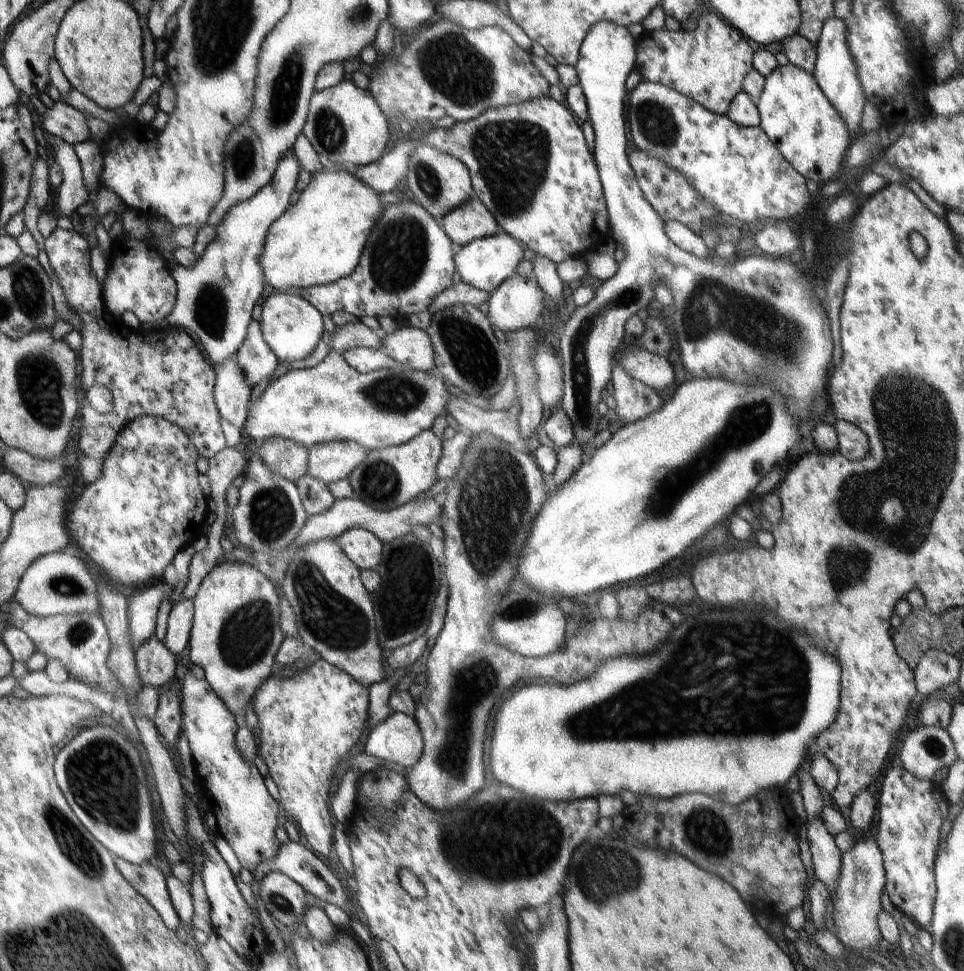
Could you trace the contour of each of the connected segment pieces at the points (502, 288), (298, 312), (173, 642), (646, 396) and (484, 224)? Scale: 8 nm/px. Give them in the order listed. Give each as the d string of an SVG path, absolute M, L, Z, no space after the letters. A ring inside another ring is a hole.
M514 273L491 292L486 316L504 334L526 329L544 313L543 300L543 290L534 279Z
M275 291L270 294L261 306L259 325L264 342L272 349L278 360L288 363L304 360L314 352L320 339L325 339L323 316L294 291Z
M192 599L180 600L172 606L168 617L164 646L174 655L180 654L189 644L193 627Z
M616 362L612 365L609 389L616 401L615 411L624 424L643 419L664 404L657 391L632 378Z
M470 199L462 206L451 210L440 226L451 238L455 247L463 247L474 239L498 234L498 223L480 199Z

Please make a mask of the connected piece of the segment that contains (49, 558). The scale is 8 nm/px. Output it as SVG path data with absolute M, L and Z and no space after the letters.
M72 550L56 551L37 558L24 571L12 600L18 601L26 612L37 617L98 613L97 584L84 560Z

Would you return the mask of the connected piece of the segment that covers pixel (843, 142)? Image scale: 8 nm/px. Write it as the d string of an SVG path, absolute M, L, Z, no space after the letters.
M792 63L779 65L765 77L765 87L756 106L761 118L759 127L806 180L820 185L835 180L851 145L850 133L813 75Z

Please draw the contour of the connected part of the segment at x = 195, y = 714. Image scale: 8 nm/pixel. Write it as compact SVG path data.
M190 672L180 681L182 728L189 740L197 786L216 816L216 832L224 837L241 866L254 873L261 862L276 856L281 845L273 831L278 827L276 815L281 812L280 804L266 790L255 764L235 747L238 726L208 681L194 678Z

